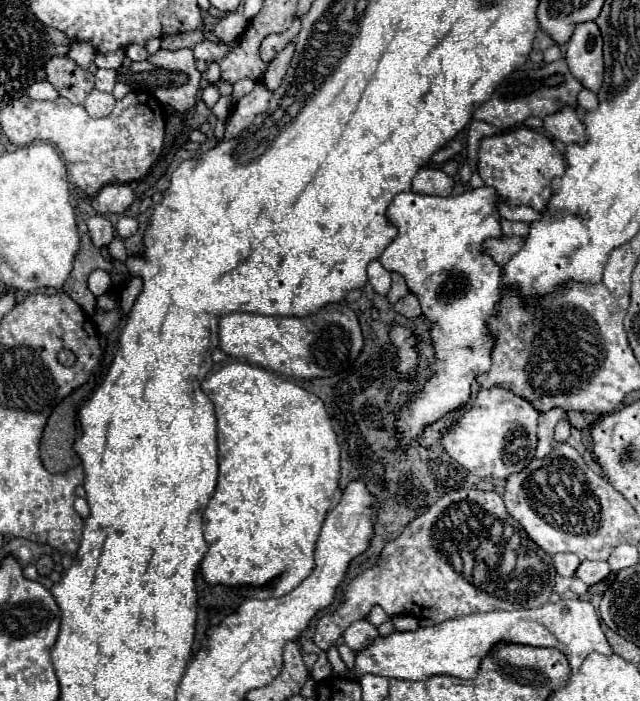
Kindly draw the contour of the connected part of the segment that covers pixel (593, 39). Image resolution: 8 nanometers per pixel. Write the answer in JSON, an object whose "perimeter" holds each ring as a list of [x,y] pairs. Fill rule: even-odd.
{"perimeter":[[[596,22],[578,24],[566,44],[566,62],[576,80],[590,92],[598,92],[604,76],[602,36]]]}

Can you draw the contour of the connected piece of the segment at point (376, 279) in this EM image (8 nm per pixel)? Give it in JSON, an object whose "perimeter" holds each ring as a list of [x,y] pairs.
{"perimeter":[[[378,260],[370,262],[367,266],[368,282],[372,284],[372,288],[378,292],[378,294],[386,294],[390,290],[390,272],[386,268],[382,268],[382,264]]]}

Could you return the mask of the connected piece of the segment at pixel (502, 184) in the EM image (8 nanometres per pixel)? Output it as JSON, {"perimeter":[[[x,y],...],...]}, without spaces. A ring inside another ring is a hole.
{"perimeter":[[[516,128],[510,132],[502,132],[498,136],[488,136],[480,142],[478,152],[478,174],[486,182],[486,186],[494,188],[496,194],[508,206],[530,206],[538,212],[546,210],[548,200],[554,196],[552,180],[560,178],[566,172],[562,154],[554,148],[554,144],[532,128]]]}

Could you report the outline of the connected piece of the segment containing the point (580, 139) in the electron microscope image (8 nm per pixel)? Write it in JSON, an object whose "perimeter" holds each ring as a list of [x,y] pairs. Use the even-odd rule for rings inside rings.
{"perimeter":[[[564,108],[552,116],[546,116],[544,128],[564,144],[586,144],[584,124],[572,108]]]}

